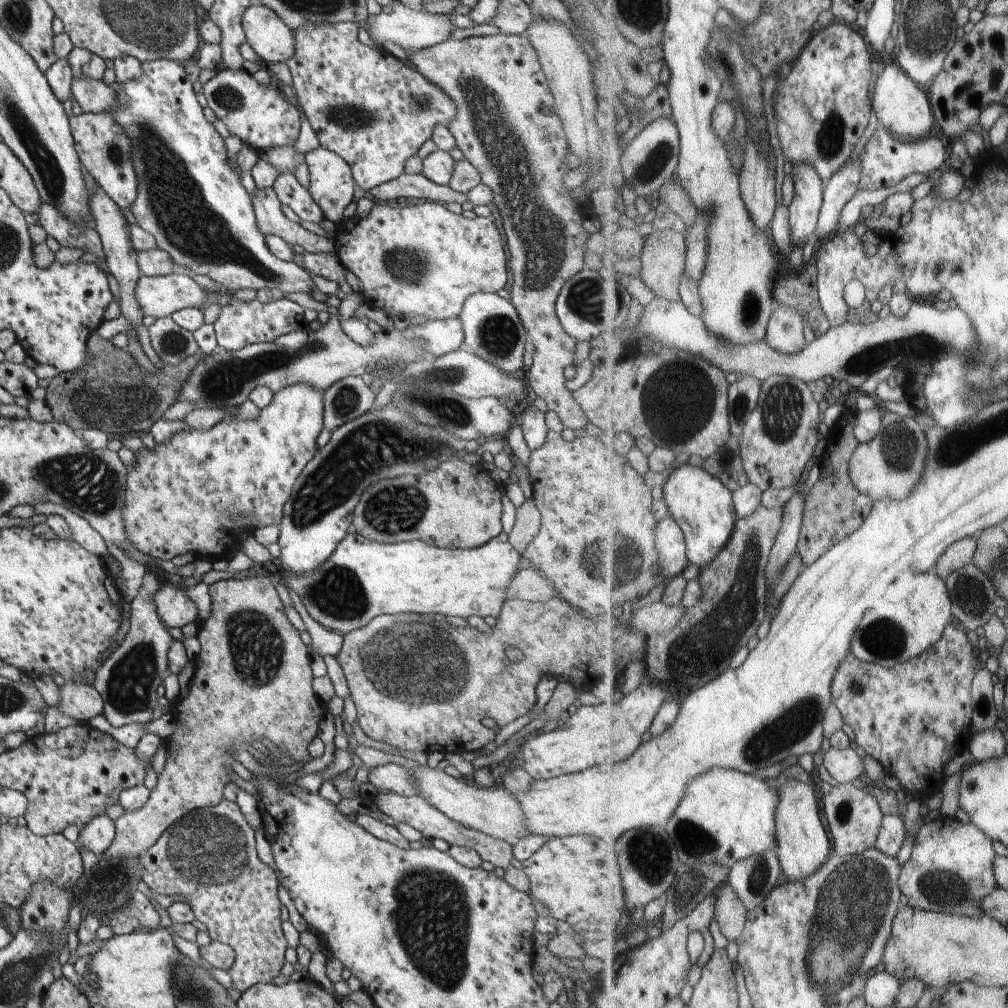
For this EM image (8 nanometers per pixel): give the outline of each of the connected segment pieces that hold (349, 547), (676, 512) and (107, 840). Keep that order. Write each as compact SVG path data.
M348 532L338 544L334 553L325 560L318 569L304 573L281 572L290 590L296 592L304 603L308 614L323 627L339 634L366 626L378 615L399 615L400 613L416 613L417 615L442 614L442 616L501 616L505 604L507 588L524 564L520 554L510 541L490 542L473 549L428 546L420 540L403 543L372 542L358 532Z
M690 463L678 467L665 482L663 489L670 514L676 517L680 526L685 530L691 562L700 568L708 567L731 541L733 532L736 531L737 524L741 520L735 505L735 491L721 478L714 476L706 467L694 466Z
M104 814L94 817L82 827L81 831L77 830L79 838L76 841L76 846L78 847L80 840L81 844L88 850L94 852L97 856L102 856L114 840L116 834L115 822Z

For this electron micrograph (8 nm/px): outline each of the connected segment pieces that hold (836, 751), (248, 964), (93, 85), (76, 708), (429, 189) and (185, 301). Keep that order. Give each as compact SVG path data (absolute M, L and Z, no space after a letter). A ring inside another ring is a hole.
M855 746L848 748L831 747L825 754L826 768L839 784L859 783L860 776L866 770L864 758L855 750Z
M225 797L217 805L197 808L182 815L171 824L148 850L139 856L141 880L150 889L164 896L184 896L195 919L208 928L213 941L220 941L234 949L235 961L228 971L234 989L243 993L258 983L271 983L280 974L288 948L281 929L278 899L279 878L256 853L255 830L248 824L240 807Z
M88 77L73 79L71 96L74 96L84 113L108 113L119 104L111 86Z
M68 683L59 686L60 703L57 709L78 722L88 723L90 718L103 714L103 700L92 684Z
M406 172L389 180L380 186L374 187L367 196L374 202L385 202L385 200L396 200L396 198L424 198L424 200L439 203L467 201L464 193L453 191L448 185L436 184L433 180L426 178L422 173L408 174Z
M181 270L170 275L138 278L135 297L143 316L167 317L180 309L203 308L204 288Z

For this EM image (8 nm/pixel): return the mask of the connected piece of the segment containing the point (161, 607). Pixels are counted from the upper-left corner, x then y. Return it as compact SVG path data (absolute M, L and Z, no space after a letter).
M168 583L161 584L153 602L158 616L167 628L181 628L190 622L200 622L198 610L184 590Z

